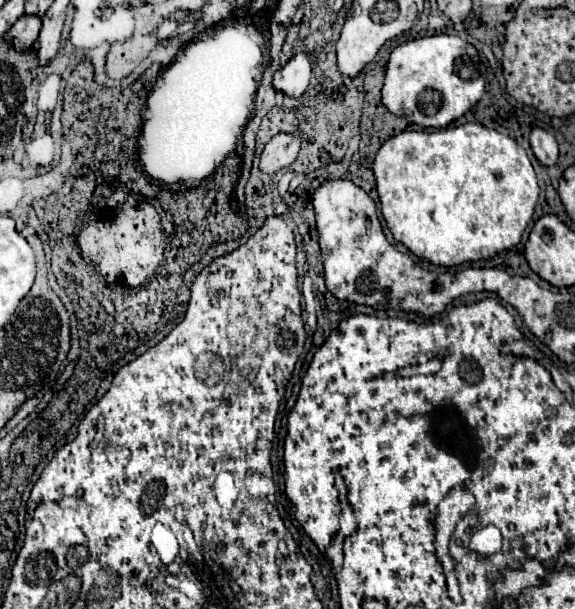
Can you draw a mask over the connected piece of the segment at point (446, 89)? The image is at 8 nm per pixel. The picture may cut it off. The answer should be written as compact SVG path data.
M458 35L420 37L396 47L386 65L382 103L422 127L446 127L472 109L484 95L486 67L478 51Z

